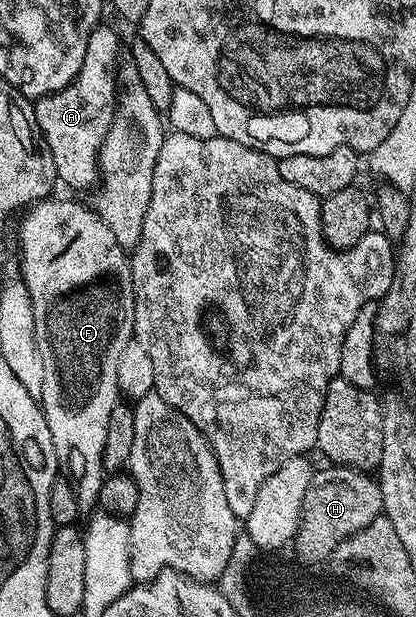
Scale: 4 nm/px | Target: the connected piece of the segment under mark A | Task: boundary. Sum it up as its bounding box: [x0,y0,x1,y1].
[35,24,121,190]

